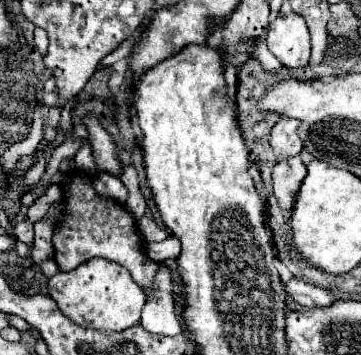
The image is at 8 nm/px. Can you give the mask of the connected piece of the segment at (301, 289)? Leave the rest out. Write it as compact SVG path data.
M292 277L288 283L284 283L284 289L302 307L328 307L328 303L332 303L336 299L332 295L332 291L310 285L298 277Z

